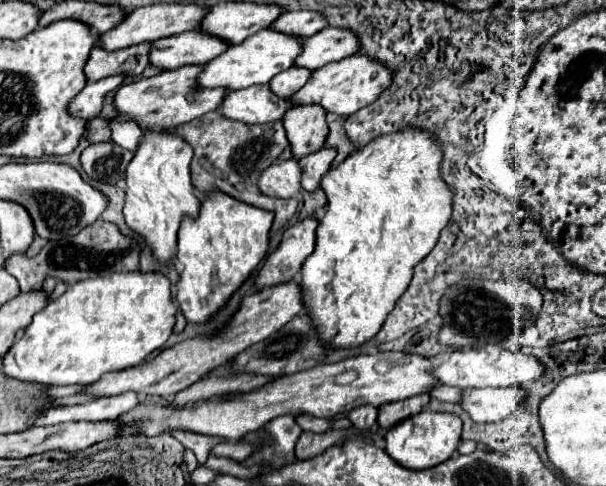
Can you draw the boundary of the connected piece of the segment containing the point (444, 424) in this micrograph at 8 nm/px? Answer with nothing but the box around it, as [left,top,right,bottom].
[385,411,461,469]

